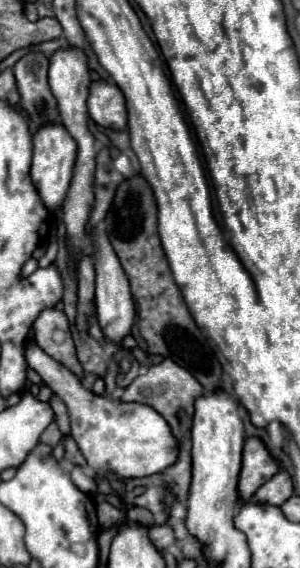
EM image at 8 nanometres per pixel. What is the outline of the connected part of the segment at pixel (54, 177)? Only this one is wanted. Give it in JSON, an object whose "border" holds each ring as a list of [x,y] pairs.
{"border":[[[47,124],[37,130],[33,136],[33,164],[31,164],[31,180],[43,200],[43,204],[53,212],[63,198],[67,196],[73,168],[77,160],[77,142],[71,138],[63,124]]]}

